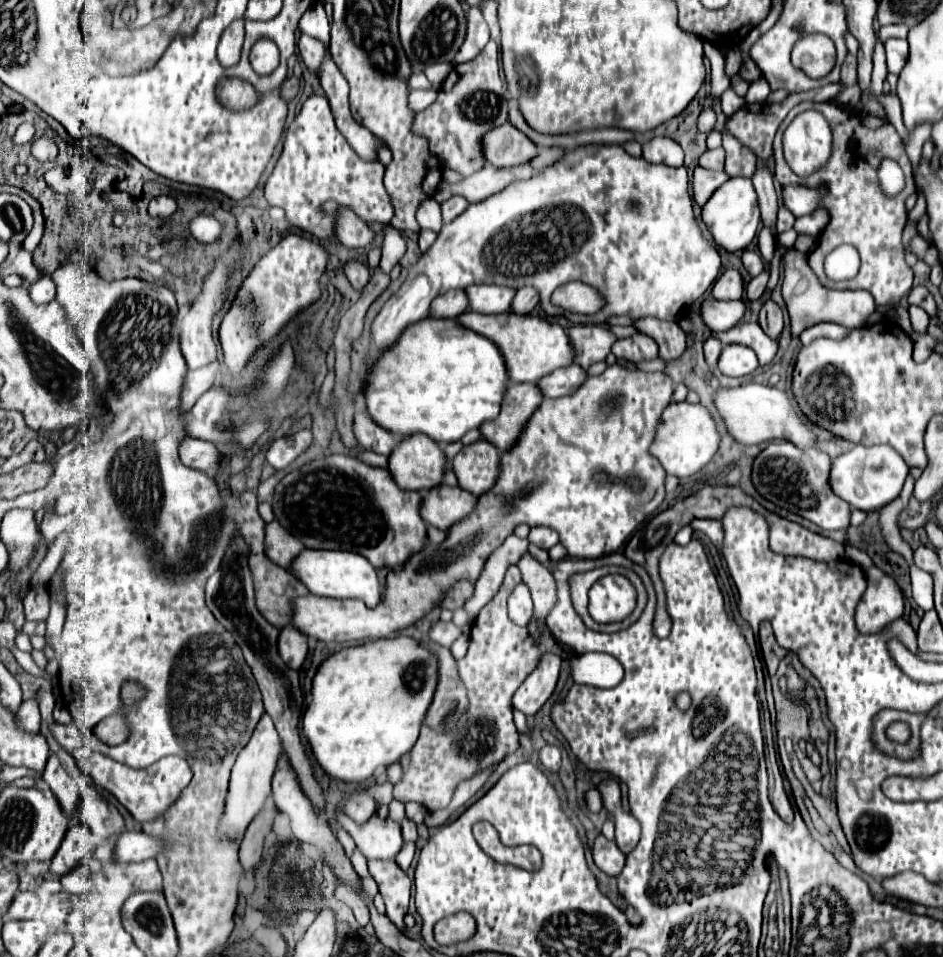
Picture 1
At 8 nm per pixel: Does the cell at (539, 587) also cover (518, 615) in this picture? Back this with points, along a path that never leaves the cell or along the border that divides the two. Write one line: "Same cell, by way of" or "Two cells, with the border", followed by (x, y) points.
Two cells, with the border (522, 582), (528, 586), (528, 589), (531, 593), (531, 598), (533, 601), (532, 621)

